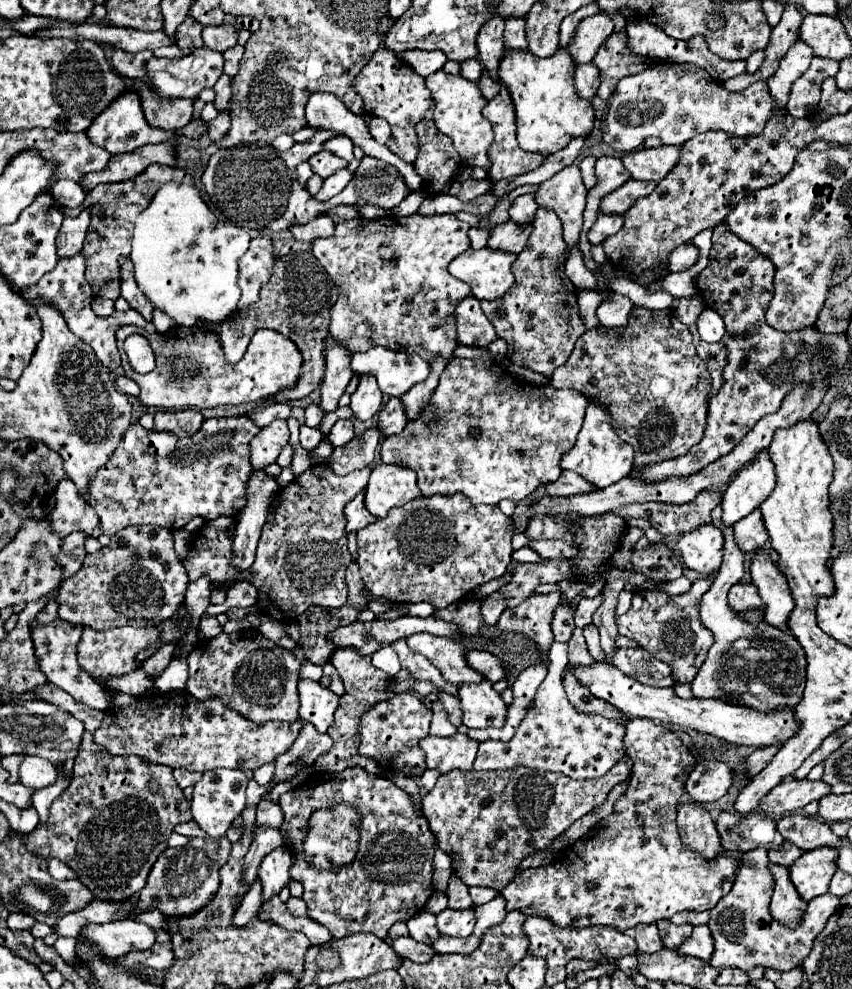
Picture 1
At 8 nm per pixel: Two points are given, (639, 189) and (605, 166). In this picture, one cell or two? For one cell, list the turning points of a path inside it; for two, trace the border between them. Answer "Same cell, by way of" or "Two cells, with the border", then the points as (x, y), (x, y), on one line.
Two cells, with the border (597, 214), (600, 201), (608, 193), (612, 193), (612, 191), (615, 191), (632, 178)

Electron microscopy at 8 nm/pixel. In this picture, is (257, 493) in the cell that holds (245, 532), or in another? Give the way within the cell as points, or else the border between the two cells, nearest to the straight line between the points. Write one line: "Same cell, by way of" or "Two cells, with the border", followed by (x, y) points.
Same cell, by way of (243, 531)

